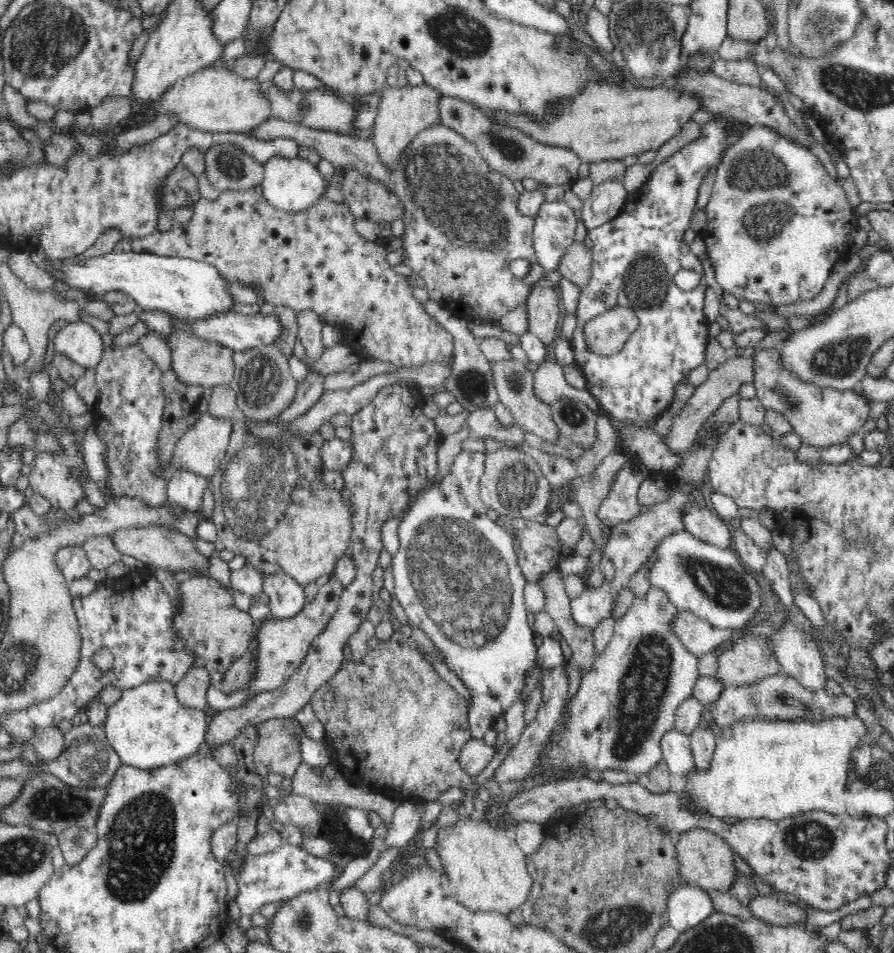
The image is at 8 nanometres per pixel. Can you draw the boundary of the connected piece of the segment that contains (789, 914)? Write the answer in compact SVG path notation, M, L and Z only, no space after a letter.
M758 895L748 902L754 917L776 926L800 925L806 923L806 911L789 901L778 900L773 895Z

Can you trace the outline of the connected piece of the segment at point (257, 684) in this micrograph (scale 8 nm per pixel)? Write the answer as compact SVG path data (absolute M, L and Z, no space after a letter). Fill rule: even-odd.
M329 576L320 583L316 597L306 603L296 616L287 619L271 617L263 621L255 640L258 644L256 668L246 689L256 695L274 690L281 687L300 668L314 638L323 631L331 616L336 612L343 588L334 576Z

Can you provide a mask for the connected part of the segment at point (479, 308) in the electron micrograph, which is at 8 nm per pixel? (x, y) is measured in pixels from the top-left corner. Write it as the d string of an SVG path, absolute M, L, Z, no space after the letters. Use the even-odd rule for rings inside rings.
M275 117L270 120L264 120L264 122L260 123L253 131L250 131L248 136L252 138L259 138L260 140L274 140L274 138L289 138L290 140L294 140L299 145L311 146L319 152L319 156L323 159L331 162L335 168L345 169L346 167L354 167L354 169L358 169L364 177L368 177L368 179L374 179L374 181L380 181L386 189L391 192L396 193L400 201L402 201L402 205L404 205L404 212L402 212L402 221L405 225L405 233L400 237L402 240L402 245L404 252L406 253L406 258L404 264L410 266L412 268L413 273L417 276L417 278L423 279L423 286L427 288L428 298L439 302L443 306L447 306L450 308L455 315L459 317L471 318L474 315L481 317L482 319L496 322L501 319L507 312L514 310L516 306L522 304L527 300L528 294L534 286L543 276L546 271L544 267L538 262L537 257L535 256L535 251L533 250L533 224L535 221L534 216L522 216L517 207L517 202L519 196L521 195L516 191L514 185L512 184L512 180L508 177L504 176L500 172L496 172L494 169L489 167L489 164L484 160L484 157L478 152L477 148L470 142L466 137L458 134L458 132L454 131L454 129L442 125L442 124L434 124L430 125L428 128L421 130L412 140L412 142L404 148L404 152L402 152L402 156L400 156L400 160L396 162L396 168L386 168L379 159L377 148L373 143L373 139L358 136L356 134L342 134L340 132L332 132L325 130L318 130L315 128L310 128L304 125L300 125L298 123L288 123ZM512 260L528 260L530 262L530 271L524 277L516 277L512 272L510 272L510 264L512 264Z

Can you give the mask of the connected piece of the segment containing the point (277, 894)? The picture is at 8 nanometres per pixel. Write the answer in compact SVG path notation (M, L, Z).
M282 843L271 852L250 855L247 853L240 862L235 876L238 893L235 898L241 914L250 917L260 906L272 904L278 900L287 900L298 896L301 892L311 891L319 884L328 883L336 878L336 864L308 854L299 846Z

